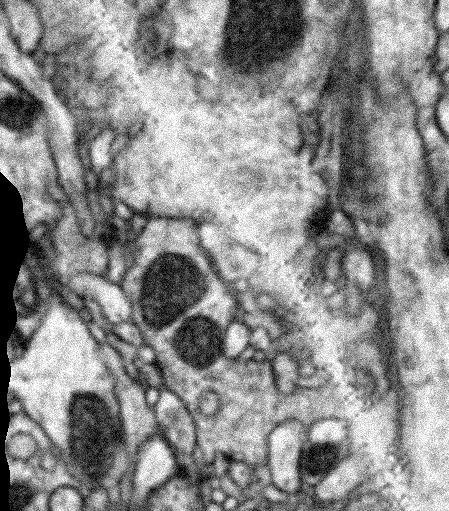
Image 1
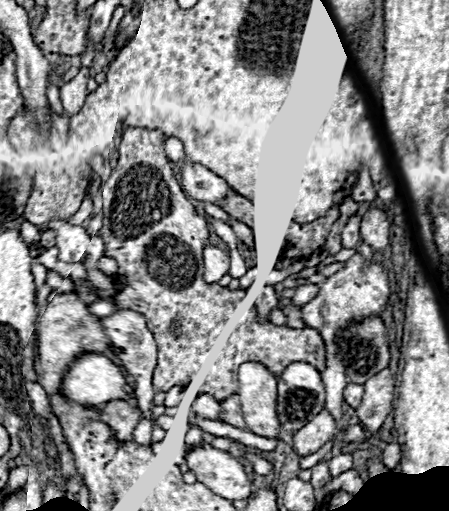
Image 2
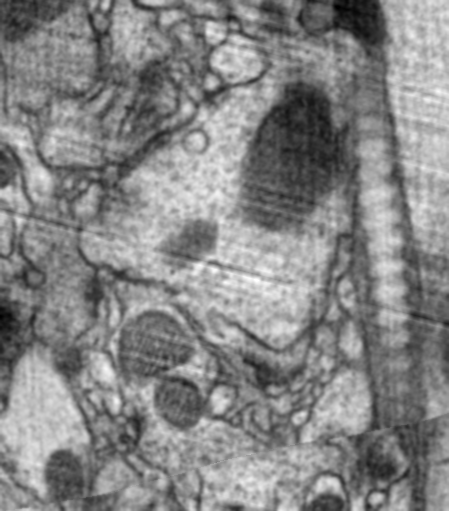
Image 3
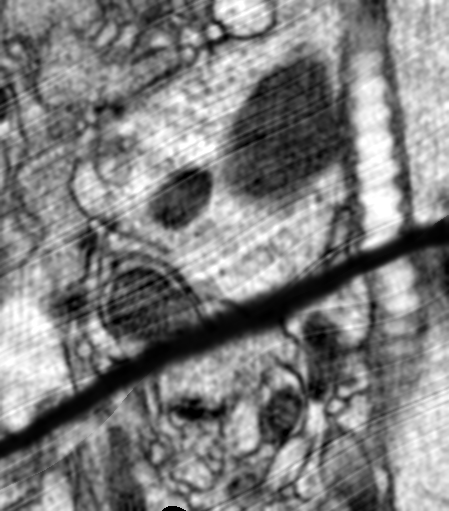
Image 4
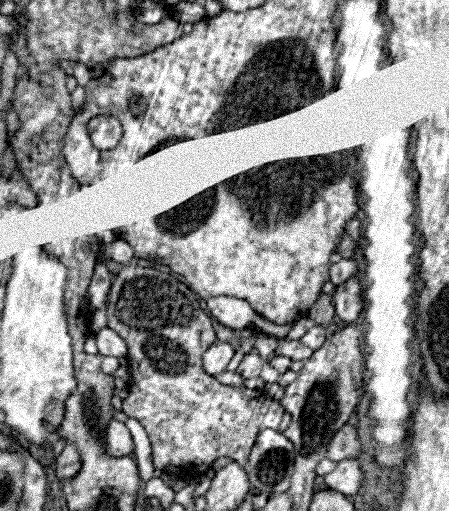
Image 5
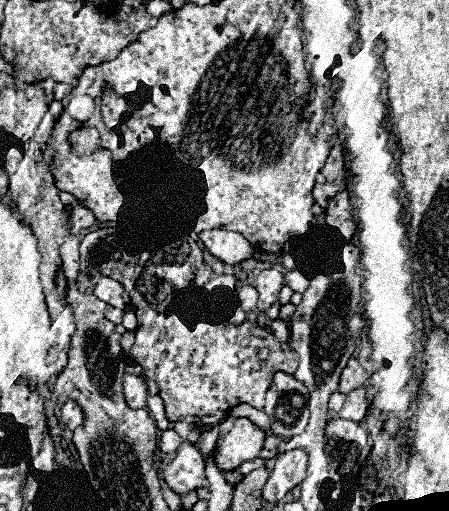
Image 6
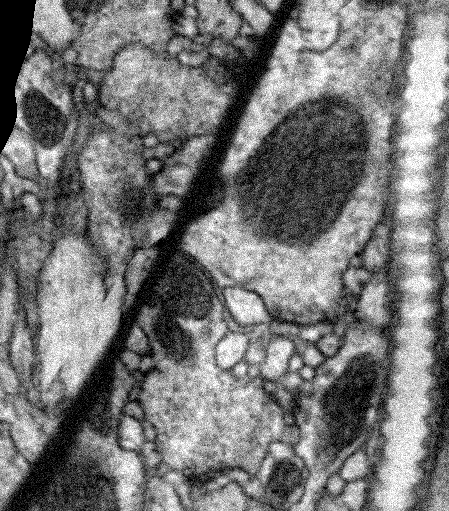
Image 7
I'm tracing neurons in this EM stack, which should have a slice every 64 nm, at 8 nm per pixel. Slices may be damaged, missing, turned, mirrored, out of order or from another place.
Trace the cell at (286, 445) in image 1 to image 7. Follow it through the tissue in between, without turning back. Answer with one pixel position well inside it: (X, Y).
(227, 506)

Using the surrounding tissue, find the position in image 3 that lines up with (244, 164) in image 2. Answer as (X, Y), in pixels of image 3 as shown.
(254, 307)

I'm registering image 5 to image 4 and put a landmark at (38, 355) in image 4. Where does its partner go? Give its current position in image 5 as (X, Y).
(44, 360)

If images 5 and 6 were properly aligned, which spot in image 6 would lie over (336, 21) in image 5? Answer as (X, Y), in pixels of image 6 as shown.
(302, 8)

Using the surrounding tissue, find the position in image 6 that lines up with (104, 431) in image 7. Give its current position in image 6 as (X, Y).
(114, 397)

